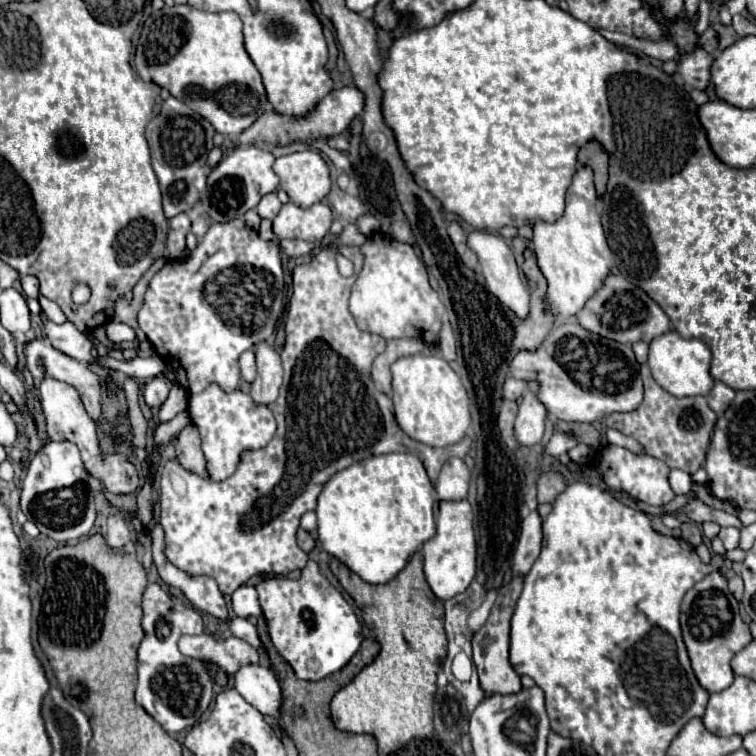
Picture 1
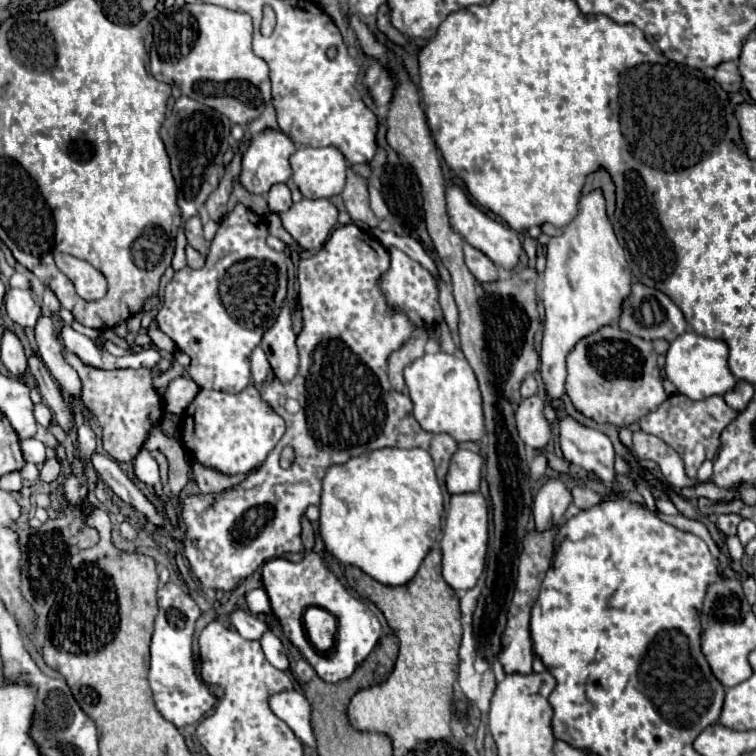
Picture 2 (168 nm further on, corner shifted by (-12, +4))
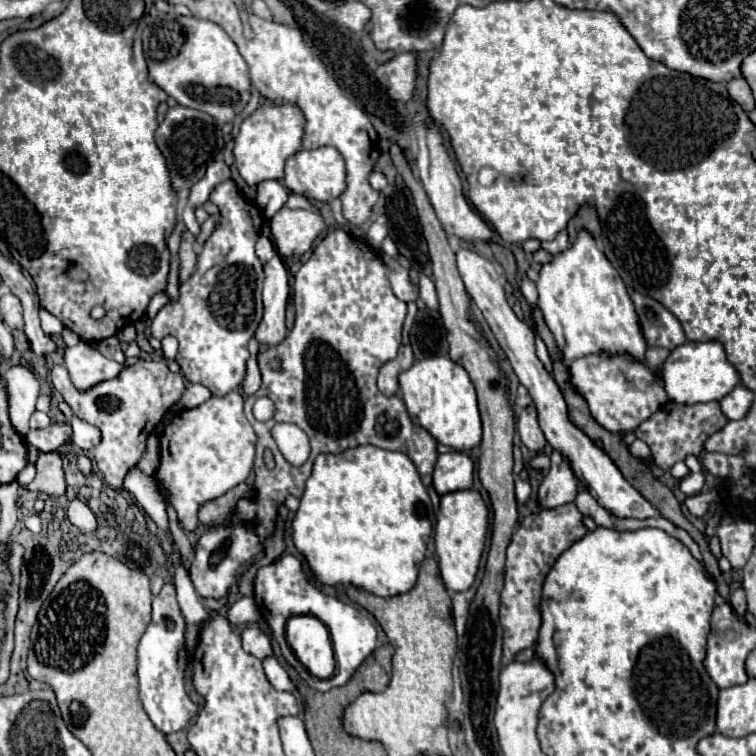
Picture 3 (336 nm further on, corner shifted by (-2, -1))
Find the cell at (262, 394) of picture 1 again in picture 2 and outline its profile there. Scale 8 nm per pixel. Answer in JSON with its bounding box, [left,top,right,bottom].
[262,304,298,382]

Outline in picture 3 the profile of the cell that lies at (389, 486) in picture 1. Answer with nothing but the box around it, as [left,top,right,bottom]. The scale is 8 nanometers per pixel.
[292,445,434,597]

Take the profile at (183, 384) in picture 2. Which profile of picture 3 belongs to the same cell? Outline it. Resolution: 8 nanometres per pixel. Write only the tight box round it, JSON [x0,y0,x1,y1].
[172,385,212,411]

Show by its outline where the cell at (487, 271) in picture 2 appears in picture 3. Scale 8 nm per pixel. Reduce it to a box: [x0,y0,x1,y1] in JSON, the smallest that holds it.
[456,249,658,519]

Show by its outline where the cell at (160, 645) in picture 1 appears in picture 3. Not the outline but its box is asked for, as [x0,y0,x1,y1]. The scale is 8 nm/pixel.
[138,583,198,733]

